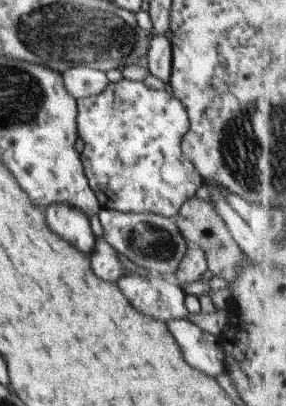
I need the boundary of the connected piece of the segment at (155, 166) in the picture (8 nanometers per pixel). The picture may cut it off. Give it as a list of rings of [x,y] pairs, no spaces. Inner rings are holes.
[[[137,80],[111,83],[100,94],[77,100],[77,136],[84,142],[81,161],[90,189],[101,208],[126,214],[153,214],[174,219],[180,207],[205,181],[196,167],[182,154],[181,142],[189,129],[184,107],[168,90],[146,87]]]

